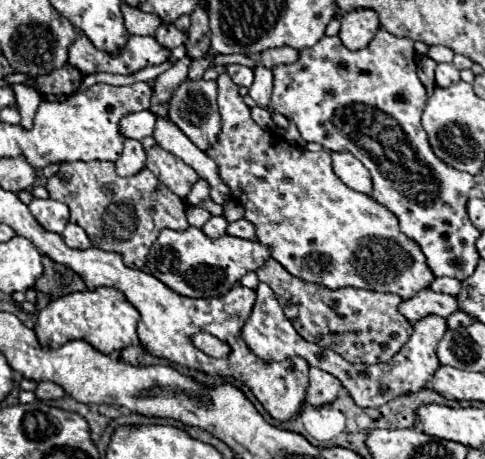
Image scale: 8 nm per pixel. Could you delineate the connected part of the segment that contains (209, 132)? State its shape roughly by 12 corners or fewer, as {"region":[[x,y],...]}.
{"region":[[184,80],[170,120],[202,152],[220,134],[214,80]]}

